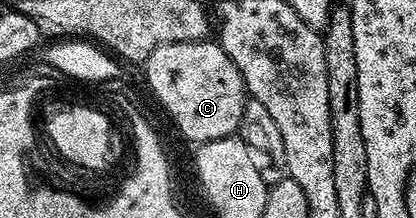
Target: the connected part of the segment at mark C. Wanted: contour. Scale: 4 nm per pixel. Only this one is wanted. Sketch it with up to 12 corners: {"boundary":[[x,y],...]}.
{"boundary":[[219,42],[171,43],[142,70],[193,144],[235,136],[250,96]]}

